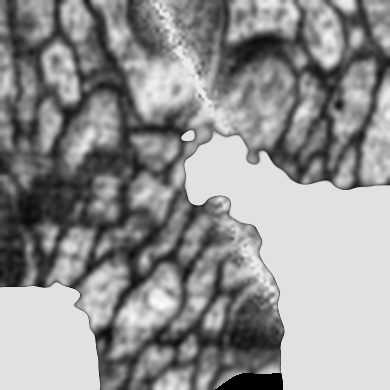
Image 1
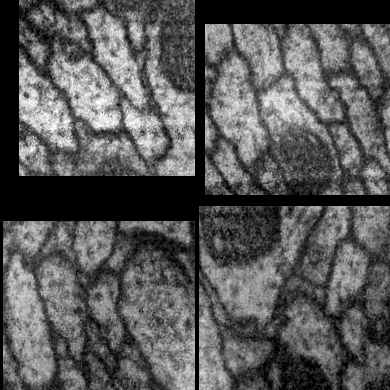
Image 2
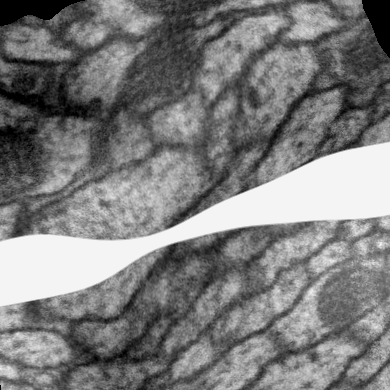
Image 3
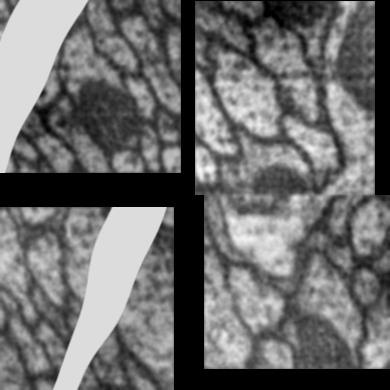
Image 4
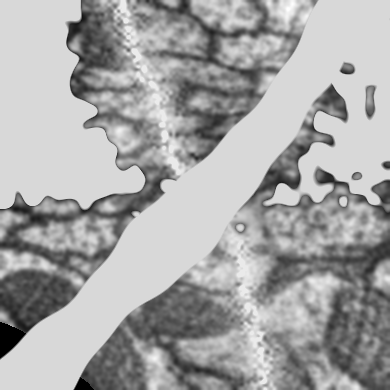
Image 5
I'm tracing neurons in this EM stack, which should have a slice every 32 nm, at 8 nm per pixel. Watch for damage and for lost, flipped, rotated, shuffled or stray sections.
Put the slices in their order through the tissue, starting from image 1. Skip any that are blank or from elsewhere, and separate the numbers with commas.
1, 2, 3, 5, 4

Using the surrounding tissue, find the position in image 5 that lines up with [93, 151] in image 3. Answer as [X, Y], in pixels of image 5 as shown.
[273, 284]

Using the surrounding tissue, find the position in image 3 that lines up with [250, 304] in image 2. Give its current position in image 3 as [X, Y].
[85, 141]

